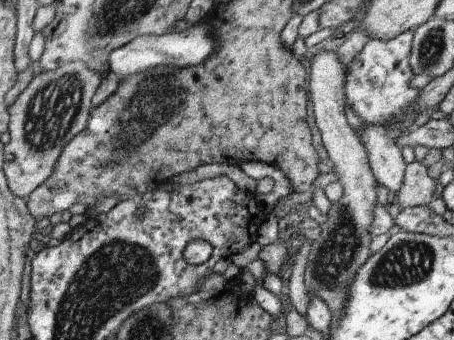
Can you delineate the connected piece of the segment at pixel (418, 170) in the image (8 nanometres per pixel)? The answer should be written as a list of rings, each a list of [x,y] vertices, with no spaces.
[[[410,162],[405,165],[403,180],[396,193],[398,205],[414,207],[427,205],[434,193],[434,180],[428,175],[427,169],[420,162]]]

